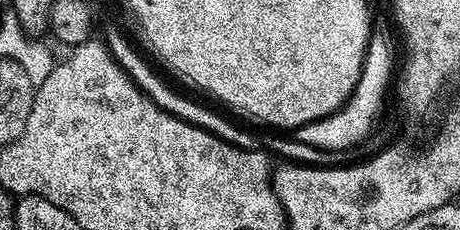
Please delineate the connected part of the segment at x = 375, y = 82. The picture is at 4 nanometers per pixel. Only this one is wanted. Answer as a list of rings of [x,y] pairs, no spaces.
[[[376,17],[371,24],[371,35],[367,41],[365,60],[361,68],[361,76],[355,85],[355,91],[344,103],[342,110],[334,110],[330,118],[320,118],[318,122],[310,122],[304,126],[296,126],[293,130],[294,141],[301,144],[317,146],[327,152],[333,152],[346,142],[359,142],[375,126],[379,113],[383,110],[383,101],[387,98],[387,89],[392,89],[395,70],[395,38],[391,35],[392,23]]]

